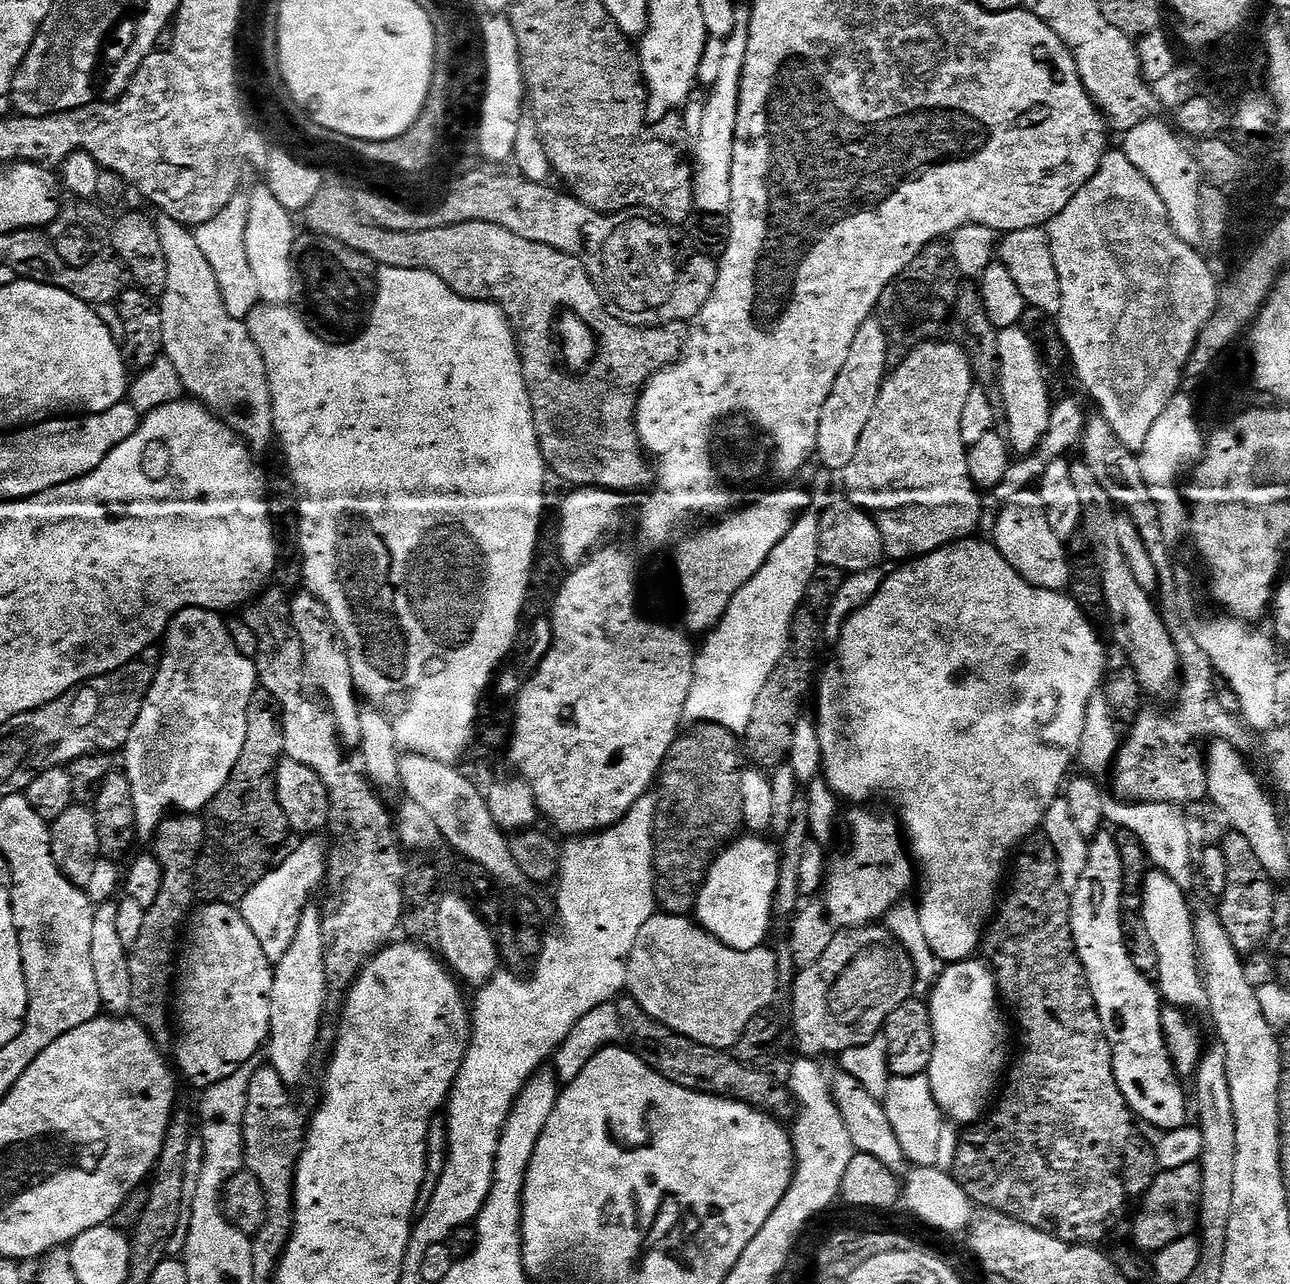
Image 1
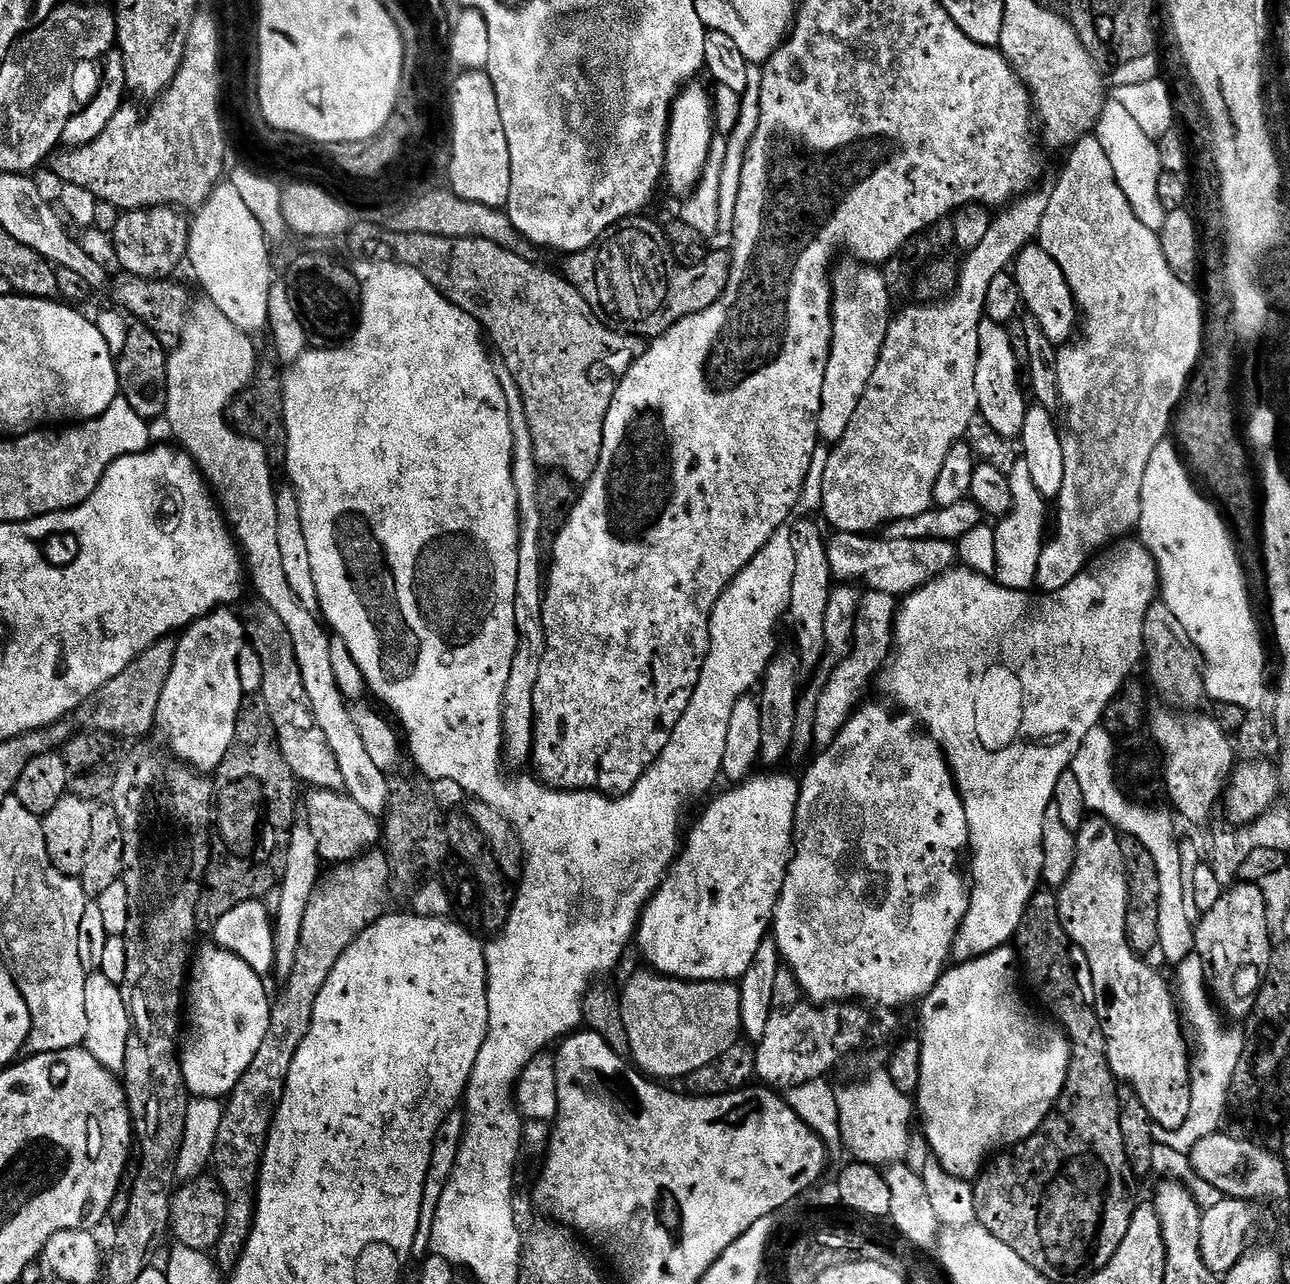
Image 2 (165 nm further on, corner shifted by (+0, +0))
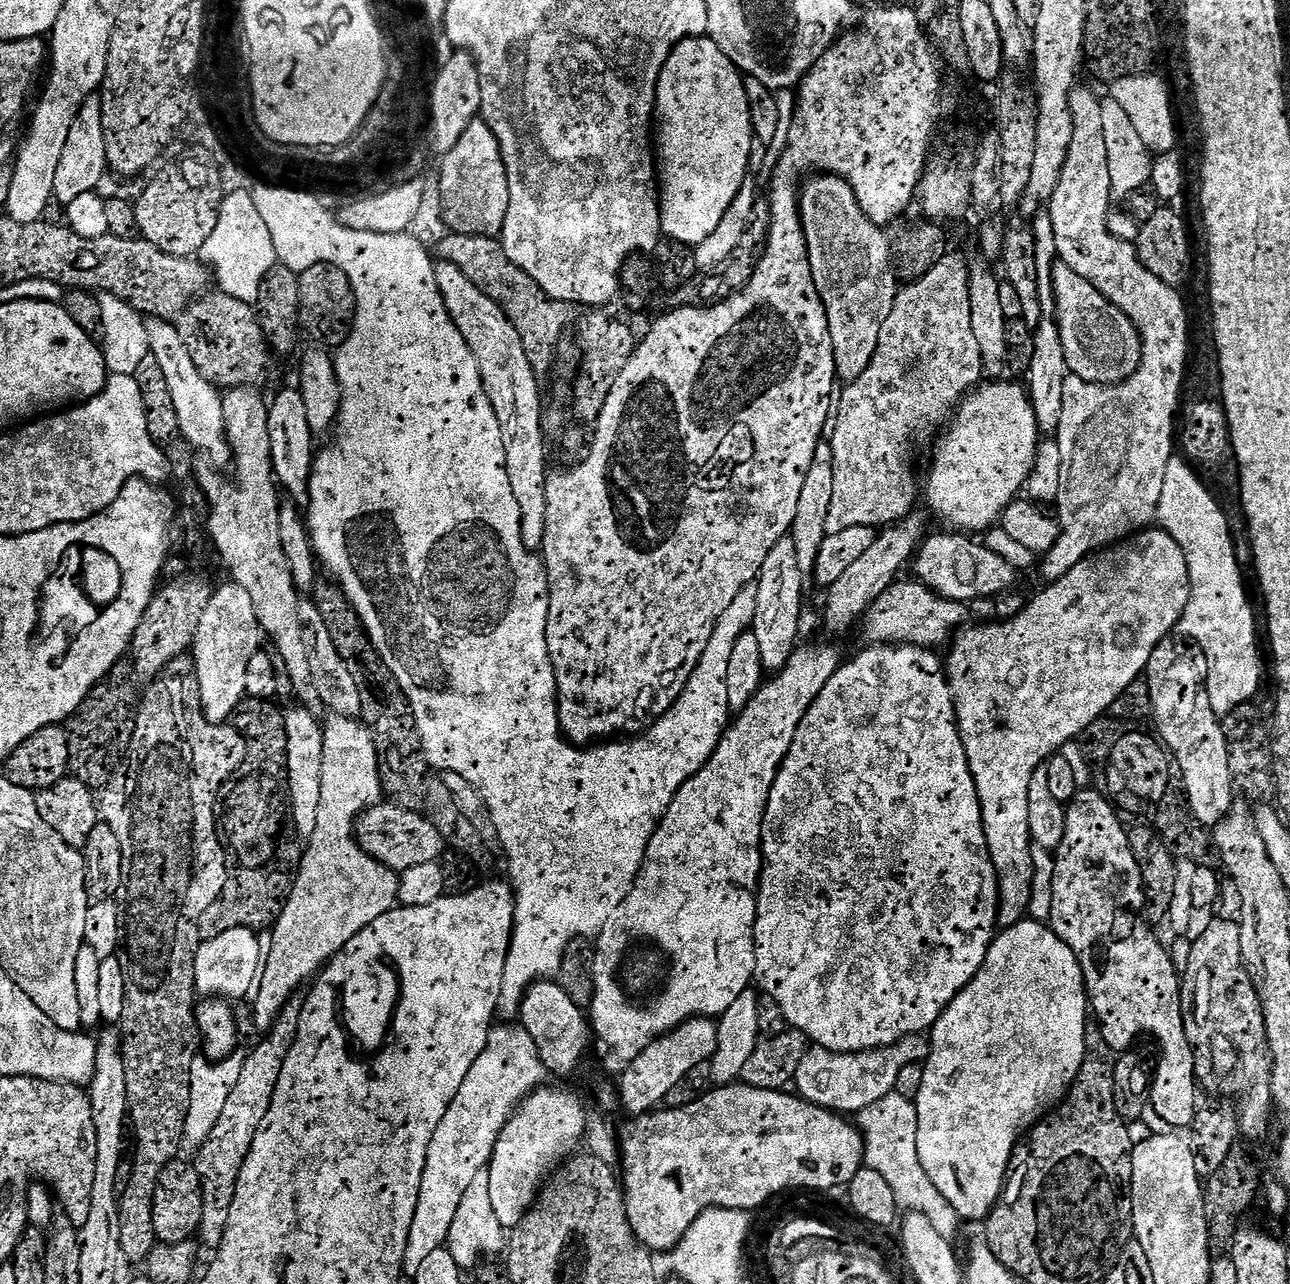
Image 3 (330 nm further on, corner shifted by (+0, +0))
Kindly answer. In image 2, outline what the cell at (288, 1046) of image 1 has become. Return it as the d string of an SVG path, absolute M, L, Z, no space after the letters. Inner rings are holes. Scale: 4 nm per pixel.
M297 823L292 829L286 859L282 865L284 885L280 888L280 905L274 908L274 931L276 933L274 972L275 975L280 975L280 978L286 978L292 972L294 960L298 954L298 944L302 938L302 924L306 918L306 910L310 906L313 896L316 895L317 887L322 880L320 864L322 865L322 853L320 844L316 841L316 835L312 833L312 829L307 823Z

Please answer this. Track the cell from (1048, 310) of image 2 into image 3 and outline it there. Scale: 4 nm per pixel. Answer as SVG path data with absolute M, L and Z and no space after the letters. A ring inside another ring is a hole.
M1057 263L1052 268L1052 293L1056 299L1056 325L1060 331L1062 350L1066 354L1069 373L1085 380L1087 384L1116 384L1136 371L1140 364L1140 331L1118 306L1114 306L1082 274L1074 274L1070 266Z

